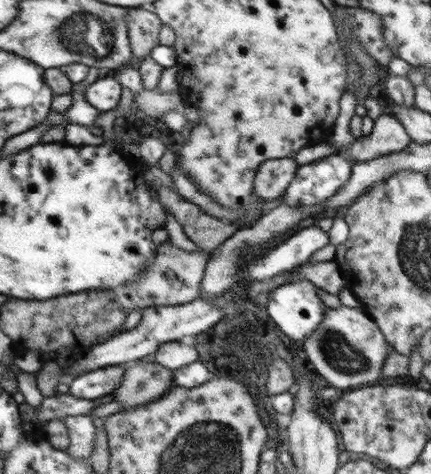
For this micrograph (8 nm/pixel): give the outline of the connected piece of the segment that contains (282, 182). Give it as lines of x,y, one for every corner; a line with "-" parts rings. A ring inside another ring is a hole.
294,158
266,160
257,169
254,178
255,192
265,201
284,196
289,184
296,177
298,164

